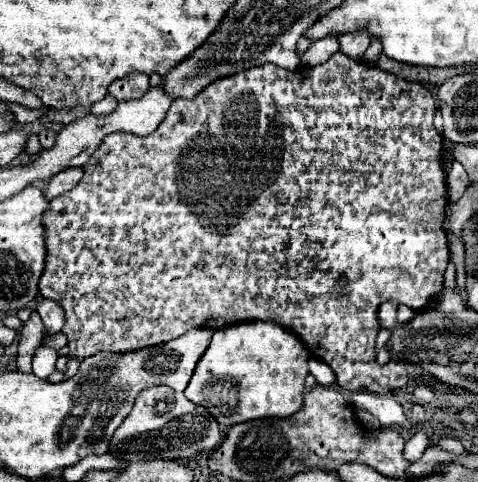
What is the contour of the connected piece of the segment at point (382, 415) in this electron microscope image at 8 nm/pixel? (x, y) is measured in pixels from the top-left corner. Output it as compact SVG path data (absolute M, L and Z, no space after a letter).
M354 391L354 393L350 393L350 403L356 409L364 409L364 411L372 413L380 421L382 427L399 425L405 430L411 427L411 423L402 411L402 405L386 395L376 395L370 391Z

